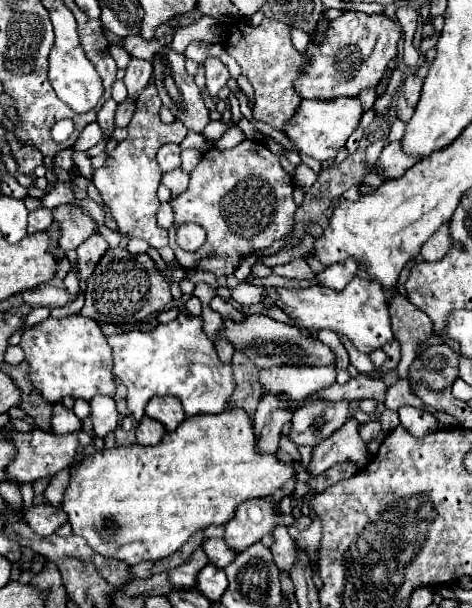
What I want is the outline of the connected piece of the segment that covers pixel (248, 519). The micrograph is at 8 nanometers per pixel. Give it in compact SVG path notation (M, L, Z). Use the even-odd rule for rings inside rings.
M253 498L243 502L235 516L225 524L225 542L233 550L241 552L259 542L265 534L273 534L277 526L293 526L293 514L279 514L277 502L265 498Z

